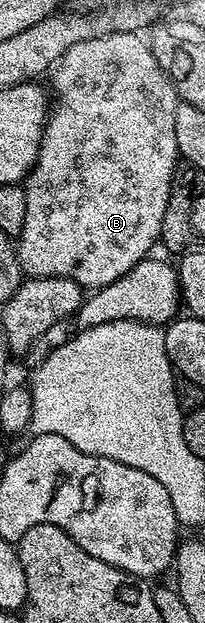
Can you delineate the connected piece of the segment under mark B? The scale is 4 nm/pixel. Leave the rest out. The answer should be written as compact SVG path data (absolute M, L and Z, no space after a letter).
M124 29L121 33L112 35L102 35L96 39L81 41L77 45L73 45L59 58L50 79L53 106L50 108L47 124L43 127L43 136L39 142L39 156L35 164L31 166L24 186L25 219L17 236L19 268L23 271L24 276L33 279L61 277L62 279L72 279L78 287L84 289L98 289L117 281L125 273L129 273L129 269L133 269L133 265L137 265L152 254L151 246L160 242L161 217L165 217L165 205L169 205L171 178L177 170L175 159L180 158L173 121L175 120L175 110L181 100L175 93L175 86L163 72L163 67L155 60L155 54L151 51L148 40L134 35L131 29Z

